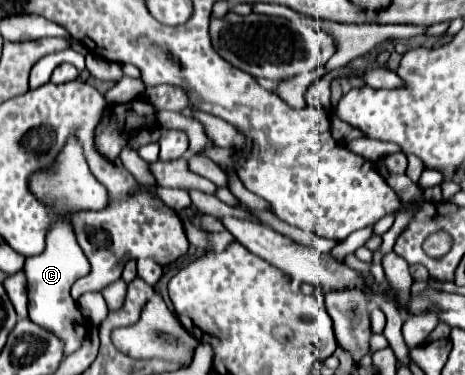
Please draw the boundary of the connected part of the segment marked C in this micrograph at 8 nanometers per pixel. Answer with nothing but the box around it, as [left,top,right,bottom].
[24,220,90,358]

